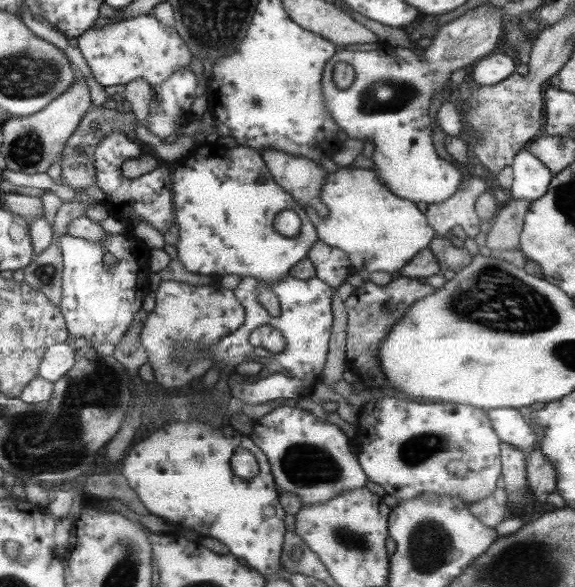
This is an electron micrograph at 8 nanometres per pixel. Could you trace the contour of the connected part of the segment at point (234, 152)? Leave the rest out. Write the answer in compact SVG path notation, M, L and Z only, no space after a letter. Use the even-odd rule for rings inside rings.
M197 145L173 166L173 205L175 224L179 228L177 257L181 264L195 274L208 274L213 278L238 274L242 277L257 278L261 285L257 287L257 300L265 306L269 315L279 316L280 302L271 291L271 284L283 280L300 261L308 257L315 243L318 242L317 229L310 222L305 208L301 207L282 190L272 178L272 173L264 161L263 154L247 146L222 147ZM283 210L293 210L302 221L301 233L289 238L279 234L274 228L275 216Z

